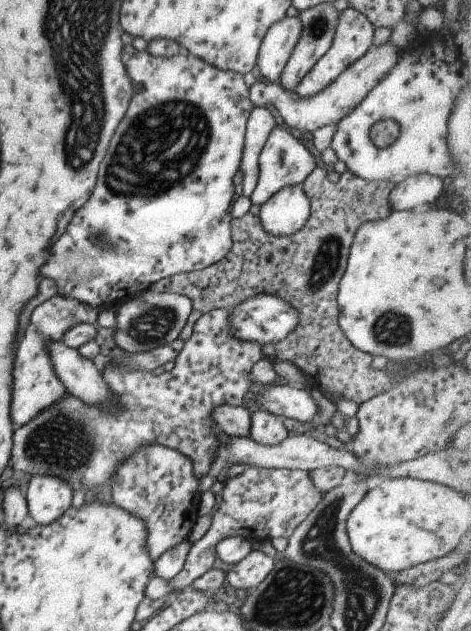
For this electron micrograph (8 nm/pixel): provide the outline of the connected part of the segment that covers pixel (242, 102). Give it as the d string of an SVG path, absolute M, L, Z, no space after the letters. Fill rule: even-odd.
M182 49L178 55L166 59L152 57L146 50L137 51L126 63L126 73L130 75L130 83L133 85L136 95L132 97L130 109L116 129L108 153L104 161L100 163L96 187L88 201L74 213L74 217L64 230L64 235L51 247L48 261L40 269L41 278L48 277L56 283L57 293L62 297L72 297L80 303L90 305L90 307L100 307L100 309L111 309L120 307L134 299L140 293L148 292L156 282L164 278L169 278L179 273L193 272L196 270L206 269L220 259L226 257L230 247L232 247L232 232L230 231L230 221L233 217L231 214L232 201L234 201L234 175L240 168L241 157L246 141L246 127L248 117L253 109L253 103L249 98L249 87L244 82L244 74L232 73L223 69L216 69L208 65L207 61L198 59L195 55L189 54ZM96 237L104 237L104 245L96 245Z

